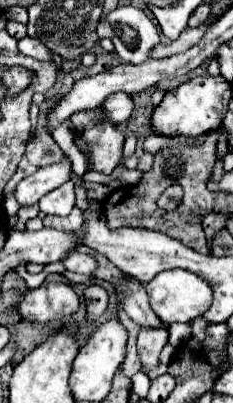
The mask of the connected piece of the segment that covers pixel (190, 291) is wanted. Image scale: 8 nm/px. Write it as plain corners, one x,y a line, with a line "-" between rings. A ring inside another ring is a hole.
170,269
170,271
160,271
148,285
148,299
150,307
156,311
158,319
162,323
188,323
196,317
200,317
212,303
212,289
206,281
202,281
198,275
184,271
184,269

